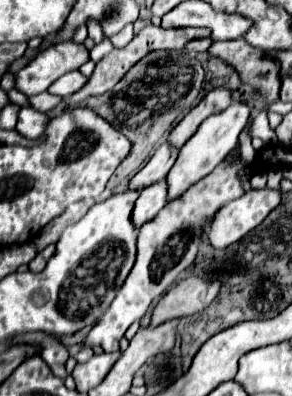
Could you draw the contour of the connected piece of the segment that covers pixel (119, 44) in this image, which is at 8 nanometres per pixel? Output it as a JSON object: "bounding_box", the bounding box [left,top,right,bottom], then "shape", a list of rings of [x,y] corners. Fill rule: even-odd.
{"bounding_box":[110,24,134,48],"shape":[[[128,24],[124,30],[120,30],[116,36],[112,36],[110,42],[112,42],[114,48],[124,48],[132,38],[134,38],[134,34],[132,34],[132,24]]]}

